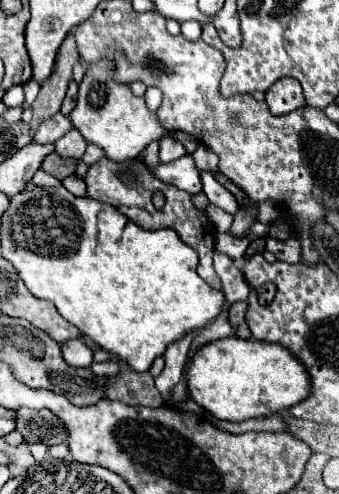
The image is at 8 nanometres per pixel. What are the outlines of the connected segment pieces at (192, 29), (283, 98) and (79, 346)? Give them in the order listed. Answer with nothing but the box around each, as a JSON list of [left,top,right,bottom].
[[182,21,202,41],[266,77,304,115],[62,339,92,367]]

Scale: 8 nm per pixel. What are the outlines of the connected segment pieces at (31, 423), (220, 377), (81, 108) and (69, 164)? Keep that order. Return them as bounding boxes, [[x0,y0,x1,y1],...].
[[16,407,68,445],[186,337,310,421],[70,59,167,161],[42,153,78,179]]

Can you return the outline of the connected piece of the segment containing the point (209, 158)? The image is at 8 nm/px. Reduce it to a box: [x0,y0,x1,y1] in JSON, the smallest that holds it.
[192,145,218,171]

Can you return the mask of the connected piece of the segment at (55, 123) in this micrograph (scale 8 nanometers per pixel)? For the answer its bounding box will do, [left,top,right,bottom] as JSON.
[34,113,72,143]

